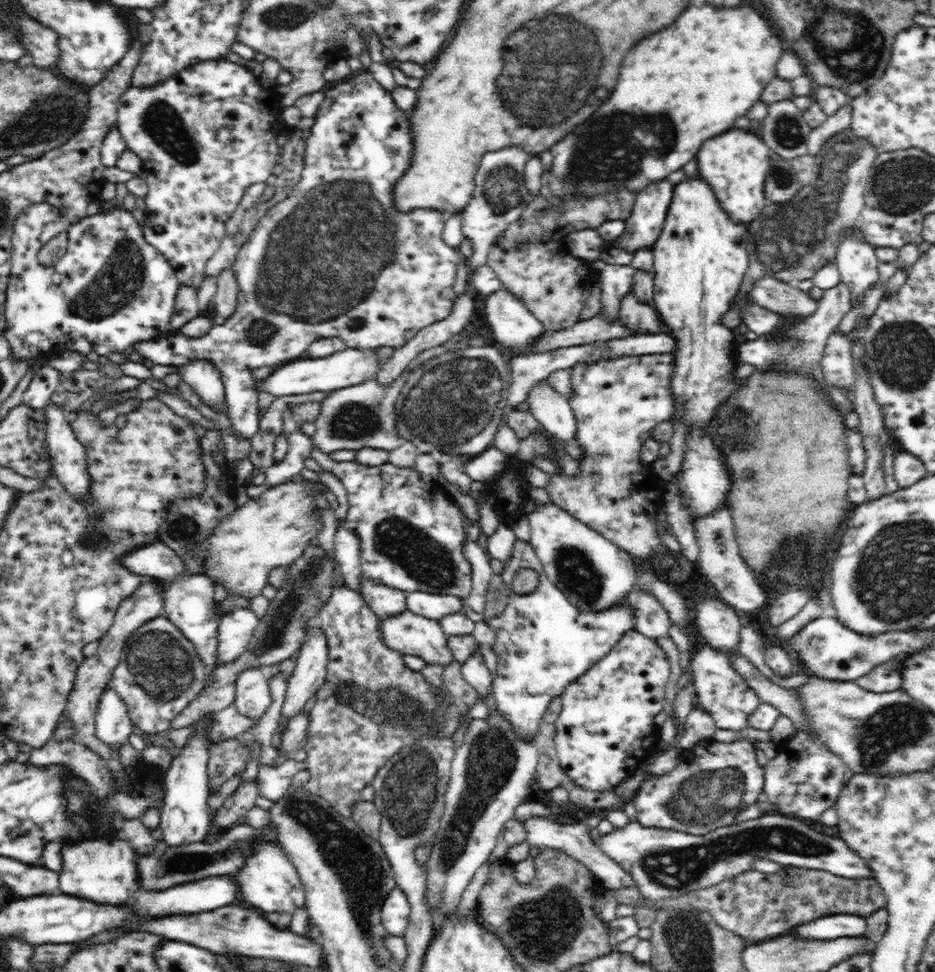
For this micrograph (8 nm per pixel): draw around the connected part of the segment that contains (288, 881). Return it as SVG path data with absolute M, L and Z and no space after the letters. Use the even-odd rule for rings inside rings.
M256 838L252 842L252 854L246 856L244 866L233 876L240 887L241 904L259 913L281 912L292 915L295 910L306 905L306 891L295 866L283 848L273 842L263 842Z

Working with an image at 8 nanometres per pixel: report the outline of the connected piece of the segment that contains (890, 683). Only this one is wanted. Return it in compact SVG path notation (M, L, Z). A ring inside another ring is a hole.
M904 656L895 657L894 660L888 660L876 666L872 671L868 671L868 674L858 678L855 683L861 688L864 688L864 690L874 693L903 690L902 662L905 662Z

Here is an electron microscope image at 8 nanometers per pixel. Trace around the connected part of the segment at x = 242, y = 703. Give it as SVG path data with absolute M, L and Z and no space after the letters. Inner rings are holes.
M259 669L246 670L244 673L238 676L236 684L236 697L234 704L242 716L251 718L254 721L254 725L262 718L262 715L272 702L272 696L270 694L269 679Z

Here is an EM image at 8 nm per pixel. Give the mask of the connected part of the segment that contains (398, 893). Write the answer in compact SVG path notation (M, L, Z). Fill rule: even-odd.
M396 886L388 893L381 910L381 921L387 934L403 936L410 913L411 905L405 892Z

